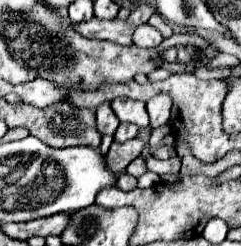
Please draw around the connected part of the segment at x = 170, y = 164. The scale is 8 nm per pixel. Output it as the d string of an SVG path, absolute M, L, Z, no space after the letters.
M146 155L146 165L154 173L166 173L166 175L172 175L172 177L176 177L180 173L180 159L178 157L160 161L160 159L154 159L154 157Z

